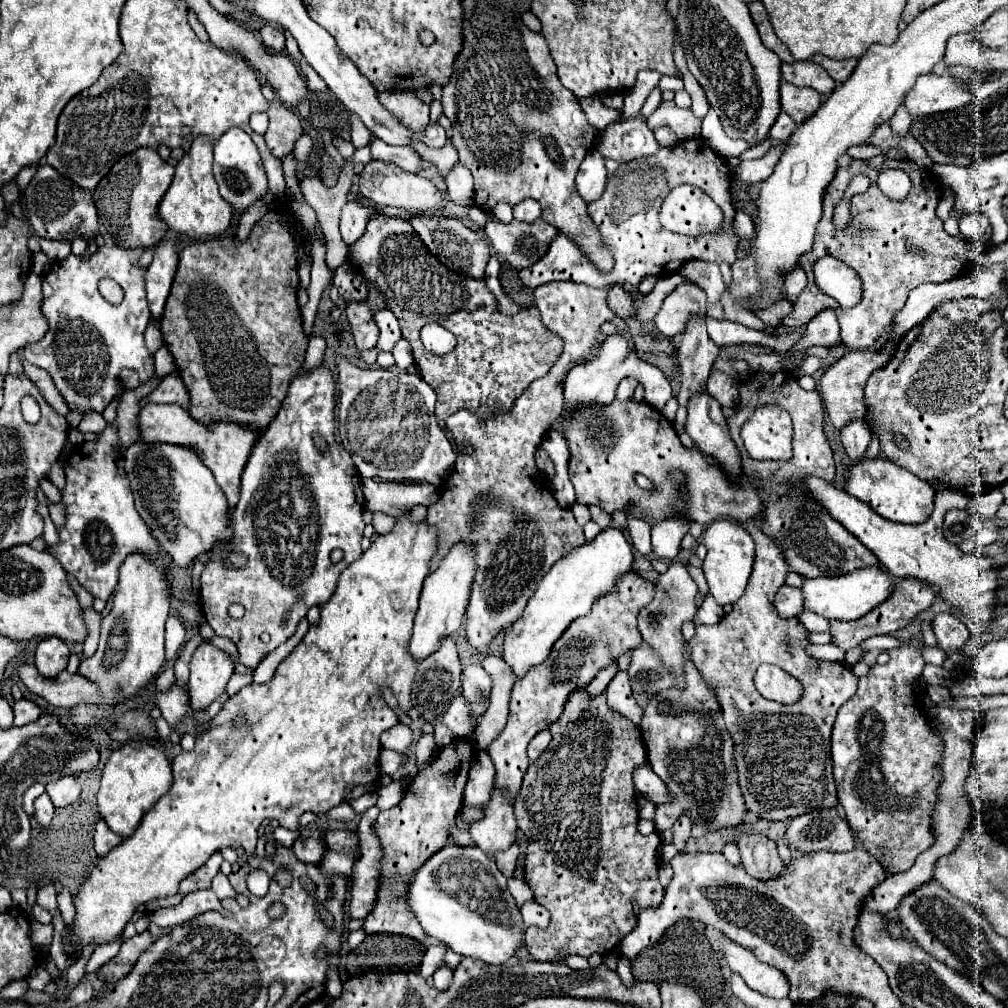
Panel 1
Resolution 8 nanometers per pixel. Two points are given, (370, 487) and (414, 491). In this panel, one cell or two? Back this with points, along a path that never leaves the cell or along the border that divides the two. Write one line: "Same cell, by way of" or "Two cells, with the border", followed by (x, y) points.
Same cell, by way of (389, 494)

